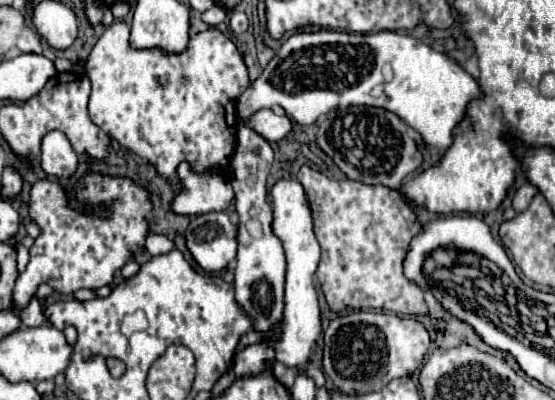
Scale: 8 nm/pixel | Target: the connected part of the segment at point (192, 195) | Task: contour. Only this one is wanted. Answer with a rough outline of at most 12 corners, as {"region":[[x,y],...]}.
{"region":[[177,169],[179,215],[225,211],[233,187],[219,171]]}

